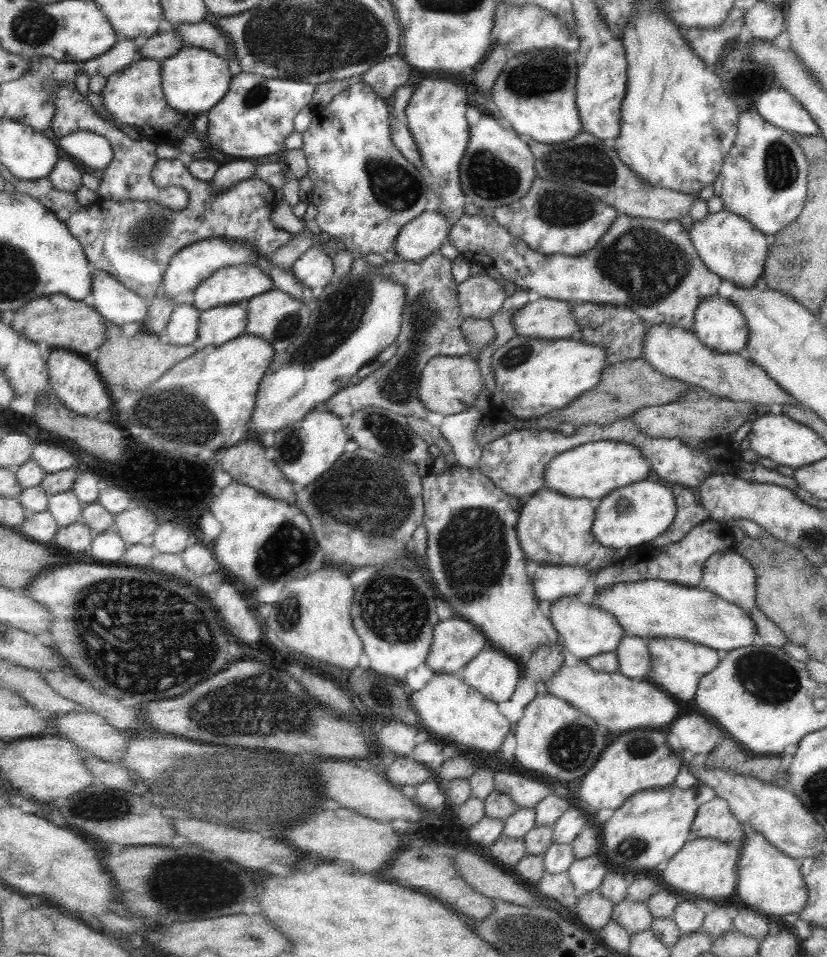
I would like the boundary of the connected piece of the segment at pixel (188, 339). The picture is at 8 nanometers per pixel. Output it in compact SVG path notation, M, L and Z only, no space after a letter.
M180 304L174 307L164 330L164 340L173 346L197 344L198 323L201 311L193 304Z

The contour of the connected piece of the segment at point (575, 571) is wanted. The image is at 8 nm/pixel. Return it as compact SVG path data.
M540 565L534 570L531 578L534 596L540 602L548 600L553 603L562 597L580 594L591 573L585 566Z

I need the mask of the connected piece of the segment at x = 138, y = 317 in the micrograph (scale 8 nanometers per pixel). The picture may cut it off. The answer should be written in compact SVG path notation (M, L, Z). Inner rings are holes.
M98 272L92 276L91 294L88 301L106 322L119 327L128 322L140 323L147 313L146 298L138 296L106 272Z

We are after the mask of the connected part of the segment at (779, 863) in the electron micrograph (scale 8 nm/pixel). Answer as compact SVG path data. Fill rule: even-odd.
M760 833L748 835L740 847L737 862L737 883L734 894L764 914L784 916L796 914L807 901L807 888L799 867L799 860L782 854Z

